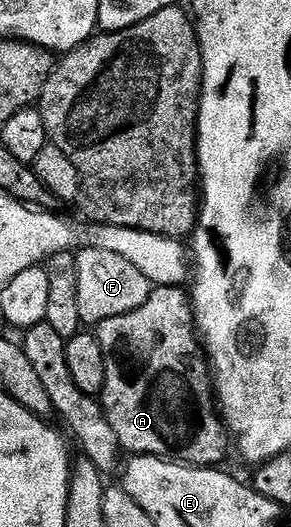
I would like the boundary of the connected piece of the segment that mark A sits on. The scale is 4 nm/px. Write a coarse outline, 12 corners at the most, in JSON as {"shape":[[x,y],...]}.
{"shape":[[182,287],[97,324],[118,446],[212,467],[228,432]]}

